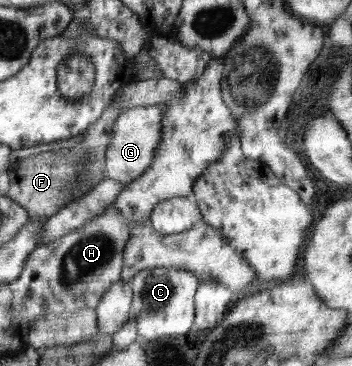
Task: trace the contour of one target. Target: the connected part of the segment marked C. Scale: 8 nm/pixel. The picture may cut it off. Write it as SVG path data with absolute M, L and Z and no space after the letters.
M155 267L138 270L130 279L130 316L136 324L136 336L145 349L148 342L162 337L177 338L185 334L194 319L194 294L199 278L191 271L175 267Z

